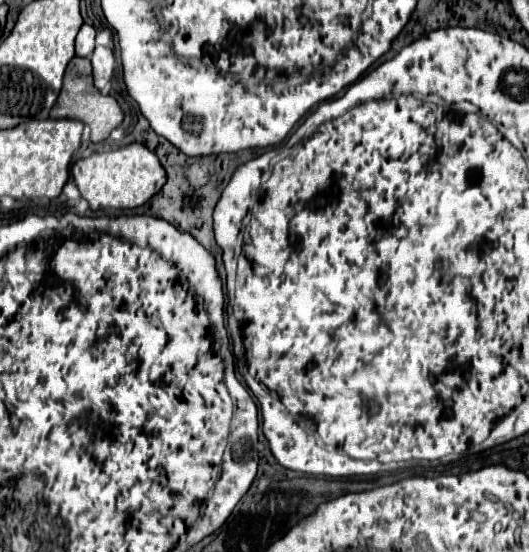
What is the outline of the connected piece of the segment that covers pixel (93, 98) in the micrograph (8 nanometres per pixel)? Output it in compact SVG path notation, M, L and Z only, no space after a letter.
M75 56L69 62L67 70L65 70L63 88L59 92L59 98L57 98L55 106L50 111L50 117L52 119L69 118L81 120L83 124L87 124L91 128L91 142L103 142L103 140L109 138L111 130L117 128L123 122L123 110L121 110L121 106L117 104L117 100L113 96L105 96L93 86L91 60Z

